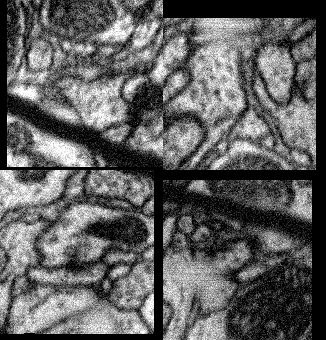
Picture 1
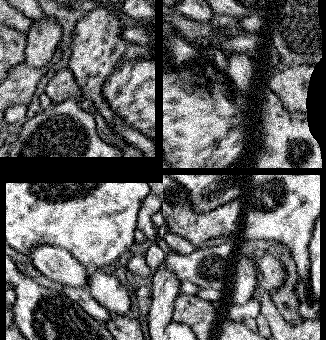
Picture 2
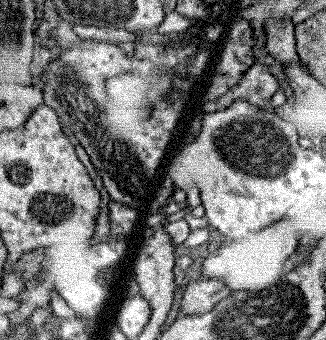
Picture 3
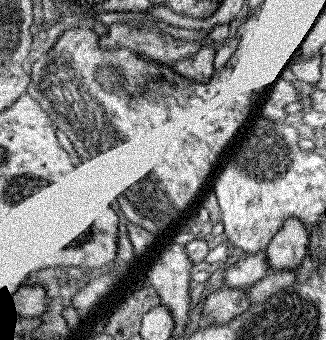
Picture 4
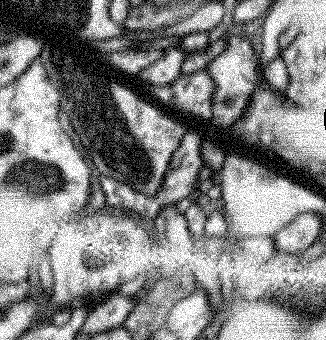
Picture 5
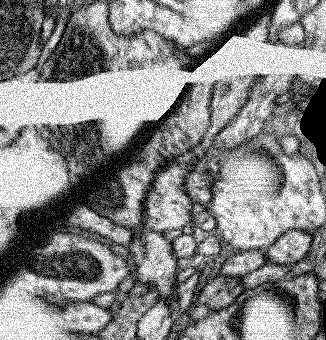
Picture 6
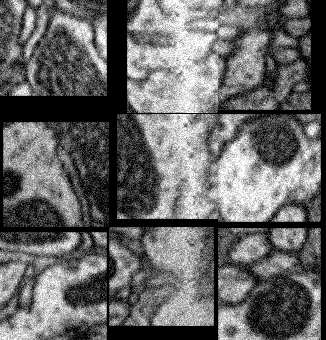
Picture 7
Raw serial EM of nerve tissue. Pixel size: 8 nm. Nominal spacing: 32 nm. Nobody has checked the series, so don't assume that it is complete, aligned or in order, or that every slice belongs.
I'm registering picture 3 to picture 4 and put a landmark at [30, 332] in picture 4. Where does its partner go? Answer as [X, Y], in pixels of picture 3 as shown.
[15, 314]

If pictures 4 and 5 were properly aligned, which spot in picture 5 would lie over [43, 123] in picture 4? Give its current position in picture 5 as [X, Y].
[51, 101]

